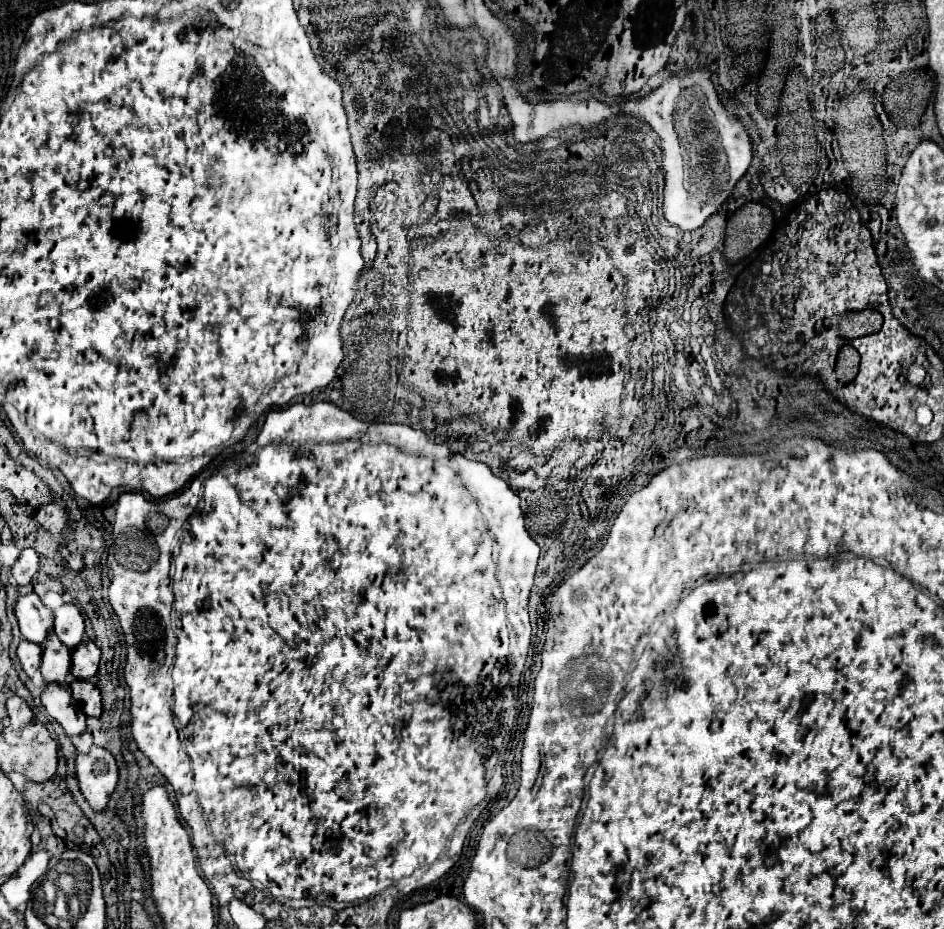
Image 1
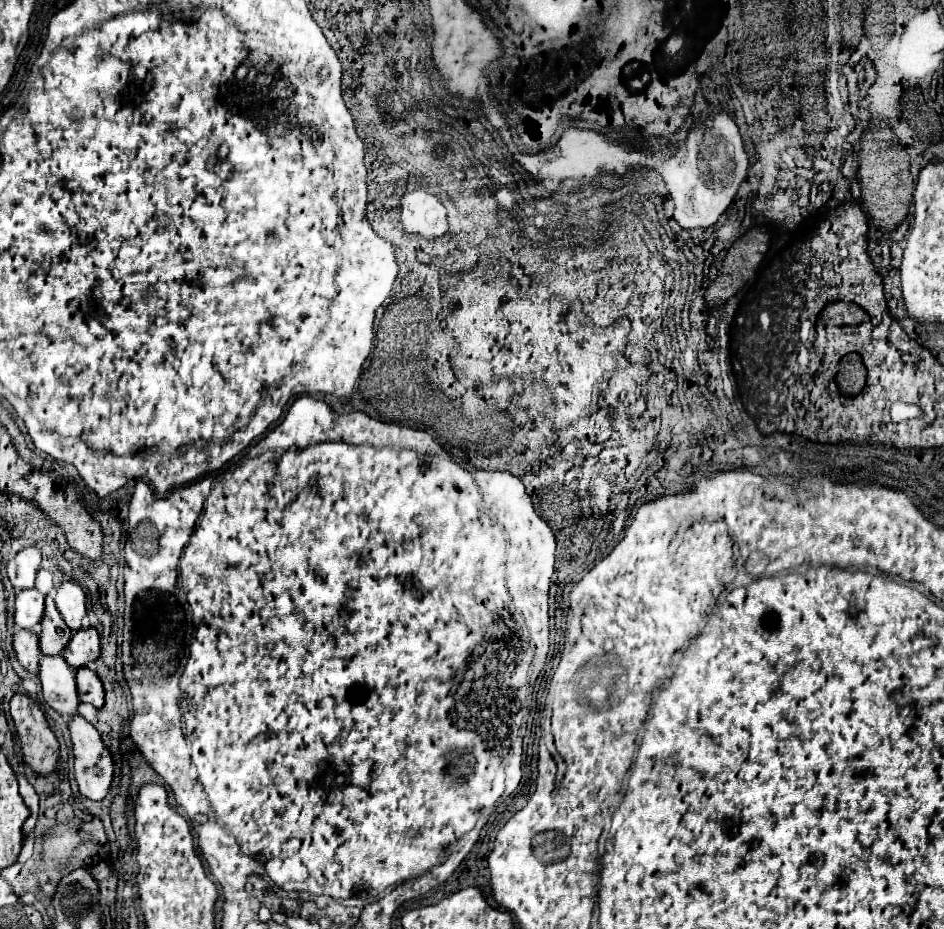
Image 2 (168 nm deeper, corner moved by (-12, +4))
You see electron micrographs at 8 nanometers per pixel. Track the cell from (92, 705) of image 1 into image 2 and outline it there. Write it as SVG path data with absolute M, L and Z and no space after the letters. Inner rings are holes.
M90 668L76 670L76 684L78 684L78 698L80 702L88 702L94 708L102 708L104 702L104 688L100 678Z

